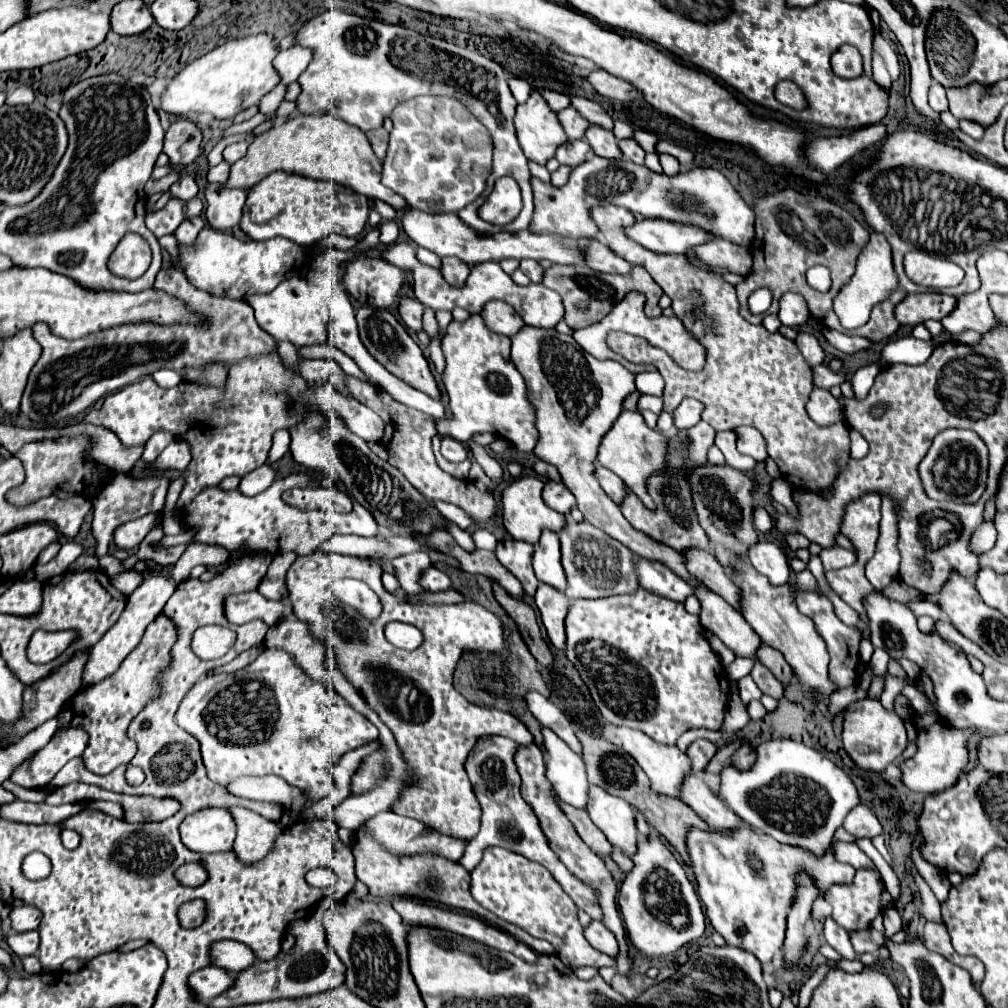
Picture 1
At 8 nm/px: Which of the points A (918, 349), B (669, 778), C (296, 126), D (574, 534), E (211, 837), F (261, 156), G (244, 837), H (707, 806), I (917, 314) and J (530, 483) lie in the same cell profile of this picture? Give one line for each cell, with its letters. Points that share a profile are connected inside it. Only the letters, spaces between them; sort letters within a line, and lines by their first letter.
A
B
C F
D
E
G
H
I
J

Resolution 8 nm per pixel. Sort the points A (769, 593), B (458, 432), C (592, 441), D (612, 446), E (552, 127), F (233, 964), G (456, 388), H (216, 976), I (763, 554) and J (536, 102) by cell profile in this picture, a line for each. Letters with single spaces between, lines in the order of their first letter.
A
B G
C
D
E J
F
H
I

